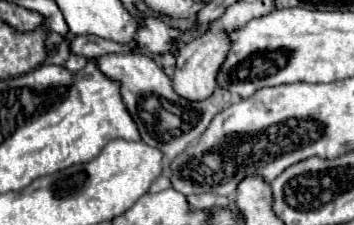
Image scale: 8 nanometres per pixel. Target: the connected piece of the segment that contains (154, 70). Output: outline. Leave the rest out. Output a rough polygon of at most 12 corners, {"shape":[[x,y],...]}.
{"shape":[[108,54],[142,140],[164,164],[230,104],[216,88],[190,102],[144,54]]}

